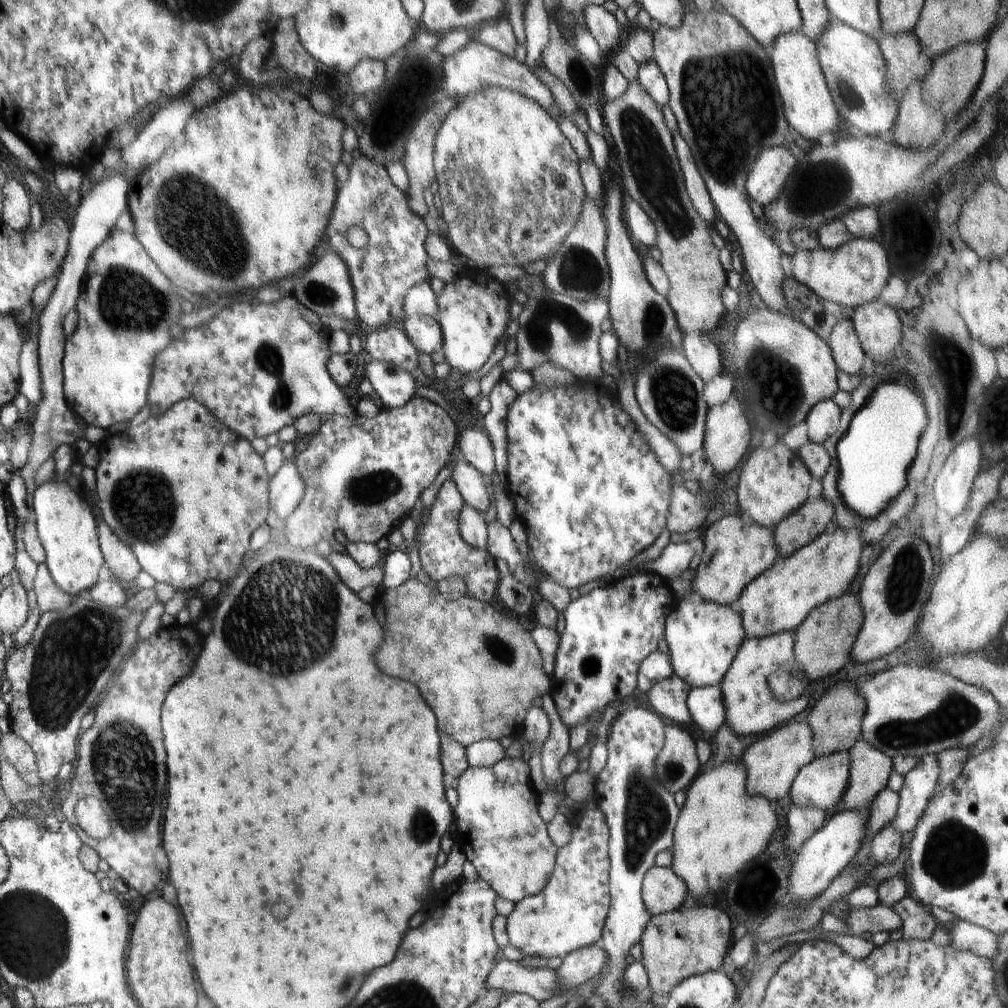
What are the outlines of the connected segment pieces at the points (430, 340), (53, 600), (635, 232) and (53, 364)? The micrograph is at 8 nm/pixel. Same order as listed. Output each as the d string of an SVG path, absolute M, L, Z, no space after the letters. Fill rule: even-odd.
M413 314L405 316L399 323L406 336L420 352L434 354L441 350L442 335L440 325L435 318Z
M40 563L35 576L34 589L38 596L38 605L44 610L62 610L74 599L68 594L64 594L56 584L54 584L50 571L45 563Z
M631 199L625 200L625 224L632 239L646 248L657 246L657 228L650 217Z
M116 174L103 180L97 185L85 185L82 195L70 214L70 231L67 251L62 259L58 282L46 306L39 317L39 369L41 376L42 400L35 407L36 416L32 425L31 441L27 452L27 461L24 468L13 474L8 482L8 492L11 492L15 515L19 524L33 516L33 494L37 485L34 476L38 468L48 460L55 450L62 444L74 444L79 440L82 432L78 429L75 414L70 412L64 391L62 390L63 370L62 359L64 354L63 320L75 308L80 296L80 282L85 275L88 259L114 230L116 218L127 208L127 194L130 187L126 181Z

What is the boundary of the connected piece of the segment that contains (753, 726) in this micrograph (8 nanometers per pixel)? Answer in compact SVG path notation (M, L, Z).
M786 631L761 639L748 639L741 644L719 684L723 695L725 722L734 734L768 734L772 729L792 721L796 714L800 714L810 704L808 680L804 676L800 678L800 668L794 656L793 634L794 631Z

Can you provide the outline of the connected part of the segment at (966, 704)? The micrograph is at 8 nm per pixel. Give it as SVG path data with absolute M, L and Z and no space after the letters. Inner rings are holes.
M906 664L906 666L896 666L894 670L880 672L876 674L874 678L870 677L868 680L862 681L859 684L862 686L859 690L859 694L865 700L865 713L863 721L861 722L861 737L869 747L886 754L886 756L892 759L895 756L911 756L921 759L926 755L940 754L942 750L946 750L947 748L958 748L958 746L976 744L982 737L987 737L993 731L992 724L996 722L996 716L998 716L998 714L996 714L996 712L998 712L998 710L996 710L998 704L996 704L996 700L992 698L990 692L986 692L983 688L974 686L973 684L962 682L959 678L953 677L951 674L944 674L932 667L928 668L928 666L908 666L908 664Z

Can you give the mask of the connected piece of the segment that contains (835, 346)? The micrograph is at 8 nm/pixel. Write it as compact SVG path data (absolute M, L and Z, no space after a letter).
M842 320L834 326L828 344L838 370L851 377L859 374L866 353L851 320Z

